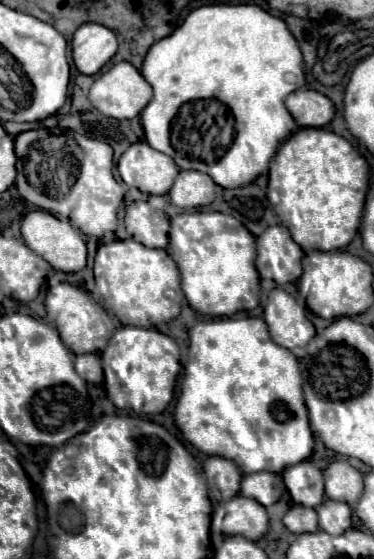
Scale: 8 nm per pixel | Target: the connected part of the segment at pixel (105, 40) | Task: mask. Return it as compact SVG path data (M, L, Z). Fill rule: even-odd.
M83 24L75 32L71 48L77 70L91 76L97 74L117 54L117 38L101 24Z

